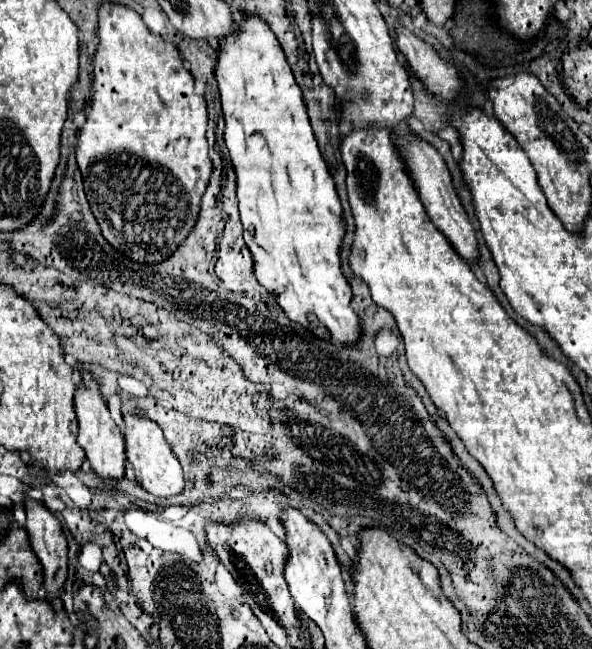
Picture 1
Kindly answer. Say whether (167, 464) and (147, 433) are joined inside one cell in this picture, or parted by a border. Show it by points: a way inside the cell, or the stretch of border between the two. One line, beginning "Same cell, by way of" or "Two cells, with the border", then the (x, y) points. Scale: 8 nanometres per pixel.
Same cell, by way of (151, 451)

